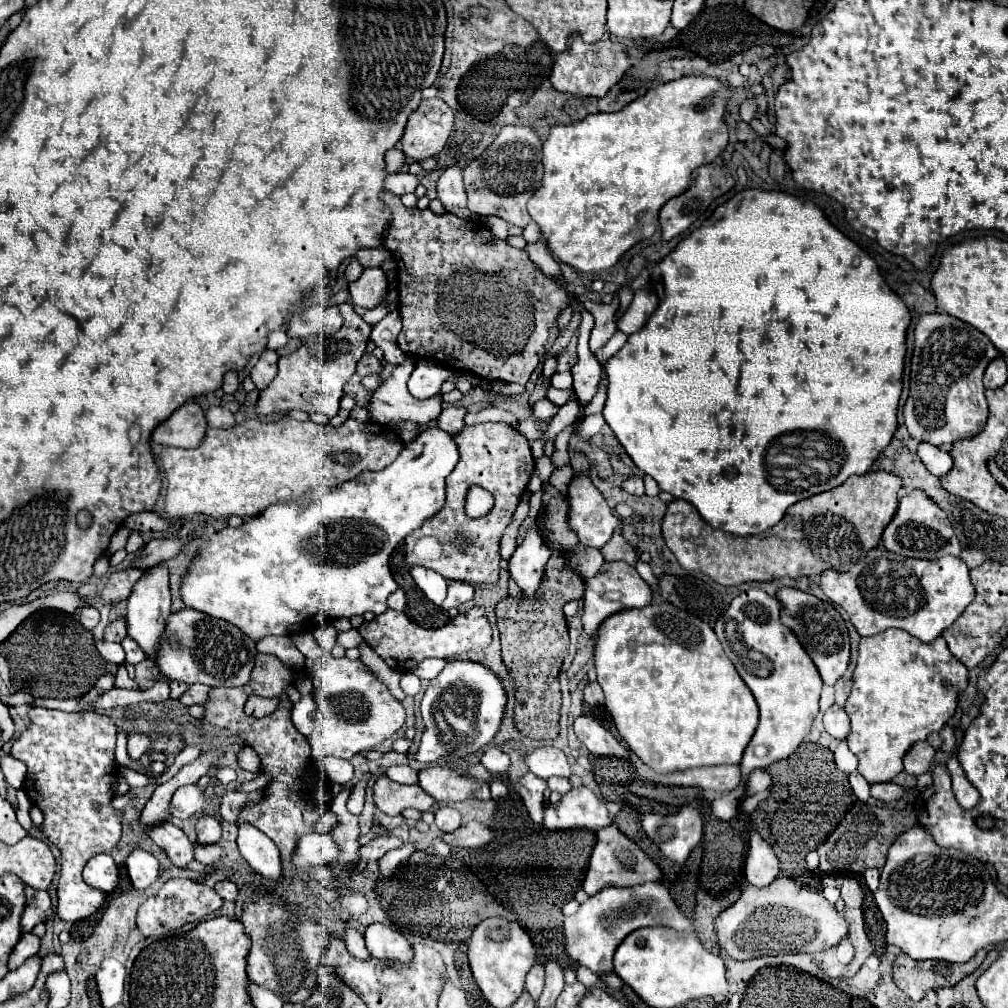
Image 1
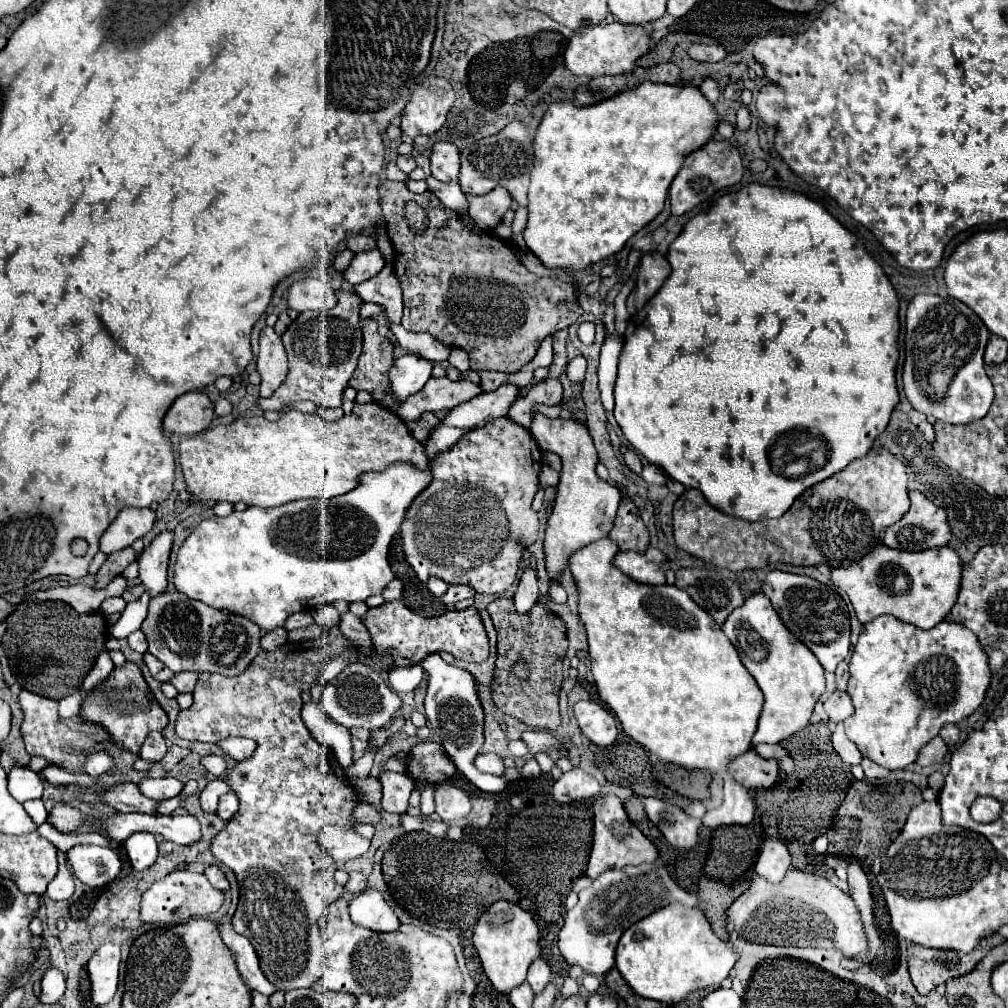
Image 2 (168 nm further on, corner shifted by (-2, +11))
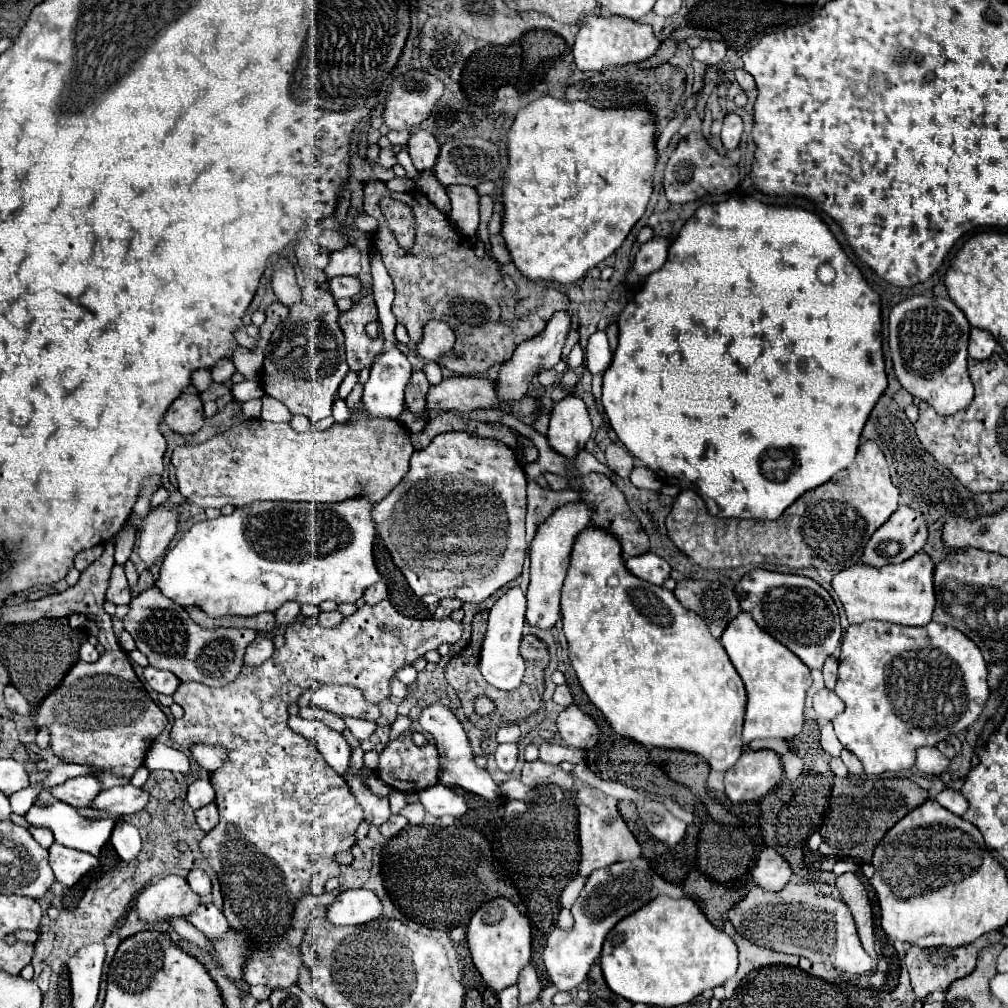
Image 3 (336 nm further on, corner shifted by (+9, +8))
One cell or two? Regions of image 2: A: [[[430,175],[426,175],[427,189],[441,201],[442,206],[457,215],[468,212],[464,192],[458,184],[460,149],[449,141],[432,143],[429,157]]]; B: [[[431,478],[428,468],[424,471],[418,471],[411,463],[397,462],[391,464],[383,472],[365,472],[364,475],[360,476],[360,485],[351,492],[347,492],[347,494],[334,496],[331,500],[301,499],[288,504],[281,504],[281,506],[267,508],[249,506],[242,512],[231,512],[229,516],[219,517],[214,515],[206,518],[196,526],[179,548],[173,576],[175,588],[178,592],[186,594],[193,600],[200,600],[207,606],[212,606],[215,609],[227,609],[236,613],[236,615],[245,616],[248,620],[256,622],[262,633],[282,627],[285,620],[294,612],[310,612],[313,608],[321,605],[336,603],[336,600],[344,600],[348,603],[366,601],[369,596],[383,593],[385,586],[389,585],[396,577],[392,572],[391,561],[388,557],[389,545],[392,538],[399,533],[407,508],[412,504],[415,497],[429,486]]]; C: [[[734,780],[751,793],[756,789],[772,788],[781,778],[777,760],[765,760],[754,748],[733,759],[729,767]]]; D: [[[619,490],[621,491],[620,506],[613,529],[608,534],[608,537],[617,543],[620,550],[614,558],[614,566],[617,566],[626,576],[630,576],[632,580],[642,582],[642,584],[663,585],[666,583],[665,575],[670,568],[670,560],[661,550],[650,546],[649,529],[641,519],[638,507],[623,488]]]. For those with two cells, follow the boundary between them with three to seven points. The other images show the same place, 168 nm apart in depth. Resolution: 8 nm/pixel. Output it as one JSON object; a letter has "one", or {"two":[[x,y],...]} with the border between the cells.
{"A":{"two":[[430,175],[432,174],[441,181],[457,181]]},"B":"one","C":"one","D":{"two":[[650,546],[642,553],[633,550],[620,551]]}}

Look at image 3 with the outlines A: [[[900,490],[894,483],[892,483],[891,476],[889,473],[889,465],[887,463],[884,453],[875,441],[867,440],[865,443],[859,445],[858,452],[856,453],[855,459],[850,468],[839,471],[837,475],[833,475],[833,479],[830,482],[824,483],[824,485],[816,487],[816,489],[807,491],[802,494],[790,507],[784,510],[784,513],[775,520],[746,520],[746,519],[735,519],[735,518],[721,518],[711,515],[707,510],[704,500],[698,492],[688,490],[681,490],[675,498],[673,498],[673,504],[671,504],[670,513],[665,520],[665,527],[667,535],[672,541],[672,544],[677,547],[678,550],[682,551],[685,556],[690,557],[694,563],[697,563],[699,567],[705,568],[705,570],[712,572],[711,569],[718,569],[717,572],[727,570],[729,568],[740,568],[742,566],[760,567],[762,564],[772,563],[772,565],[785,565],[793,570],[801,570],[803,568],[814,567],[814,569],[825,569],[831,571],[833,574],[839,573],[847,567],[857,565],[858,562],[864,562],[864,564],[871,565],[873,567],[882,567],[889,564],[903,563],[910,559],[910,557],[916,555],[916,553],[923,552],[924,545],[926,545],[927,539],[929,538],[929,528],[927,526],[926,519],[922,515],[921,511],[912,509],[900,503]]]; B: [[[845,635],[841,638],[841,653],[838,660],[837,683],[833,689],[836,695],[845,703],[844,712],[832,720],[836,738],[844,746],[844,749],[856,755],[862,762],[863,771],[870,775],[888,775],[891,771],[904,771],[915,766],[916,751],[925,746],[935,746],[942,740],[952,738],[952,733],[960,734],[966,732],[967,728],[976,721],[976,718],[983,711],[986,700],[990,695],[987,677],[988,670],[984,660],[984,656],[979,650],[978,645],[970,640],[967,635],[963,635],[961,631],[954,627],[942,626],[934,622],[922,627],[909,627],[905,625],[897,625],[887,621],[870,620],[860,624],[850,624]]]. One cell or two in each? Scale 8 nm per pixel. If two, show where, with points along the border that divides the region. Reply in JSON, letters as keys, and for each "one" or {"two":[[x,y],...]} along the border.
{"A":{"two":[[900,503],[869,537],[862,551],[861,561]]},"B":"one"}

